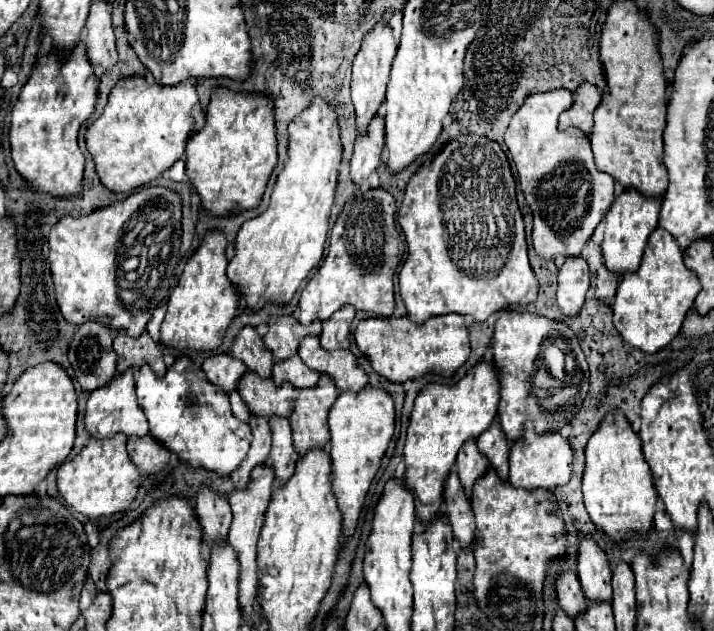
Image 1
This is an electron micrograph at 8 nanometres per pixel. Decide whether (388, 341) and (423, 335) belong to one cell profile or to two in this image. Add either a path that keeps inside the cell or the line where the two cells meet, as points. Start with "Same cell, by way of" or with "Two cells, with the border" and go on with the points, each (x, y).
Same cell, by way of (405, 340)

